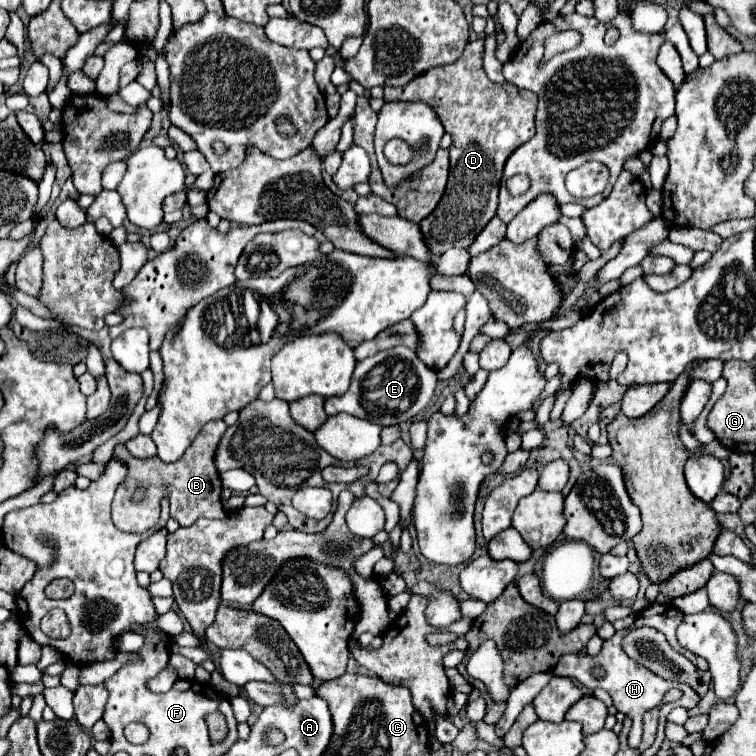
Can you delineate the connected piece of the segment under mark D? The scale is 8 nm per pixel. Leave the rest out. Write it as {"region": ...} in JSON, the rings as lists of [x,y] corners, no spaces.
{"region":[[[484,38],[470,42],[454,64],[432,68],[400,88],[384,88],[384,100],[422,100],[438,114],[452,136],[450,178],[440,204],[420,222],[420,232],[432,254],[446,248],[470,248],[474,238],[492,220],[498,206],[498,190],[508,156],[534,136],[536,94],[512,84],[494,84],[482,68]]]}

